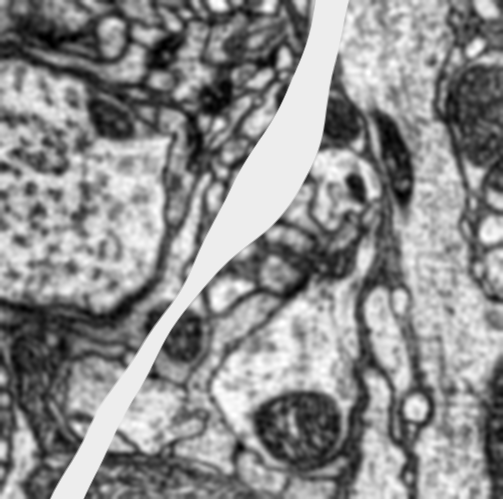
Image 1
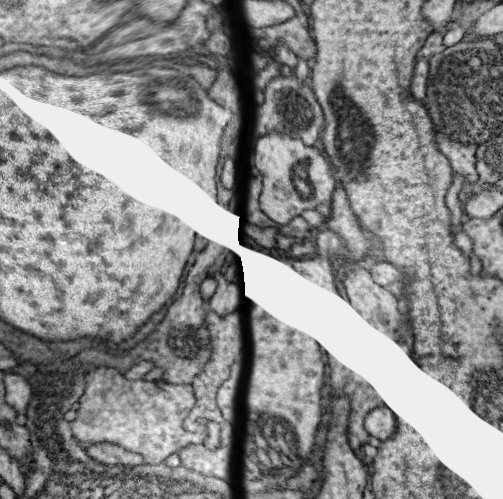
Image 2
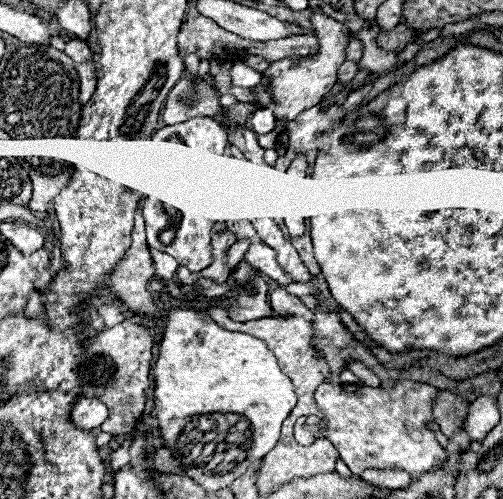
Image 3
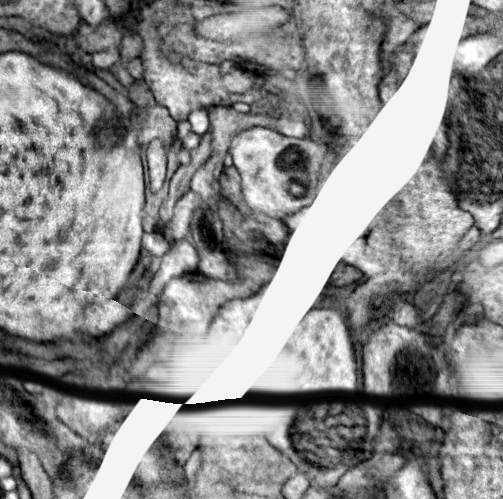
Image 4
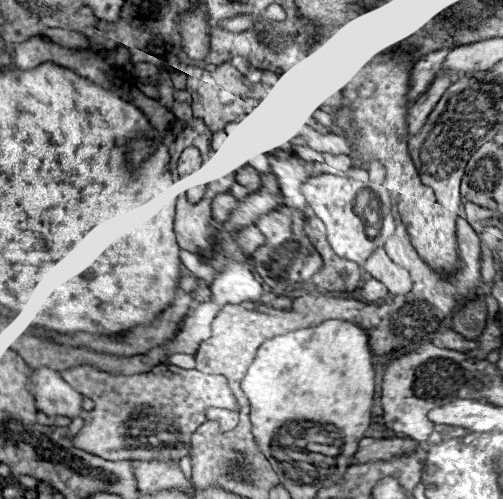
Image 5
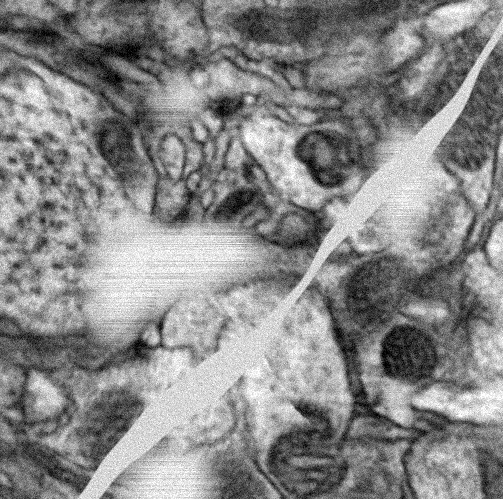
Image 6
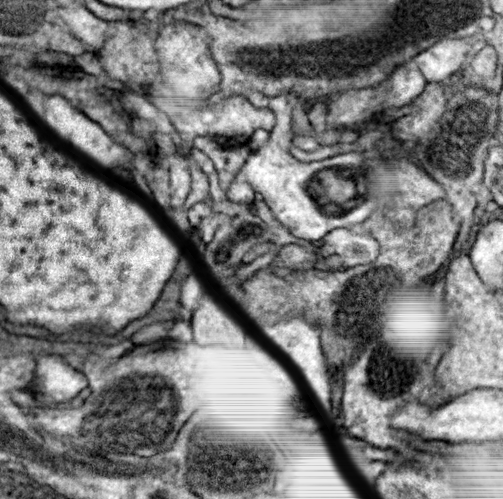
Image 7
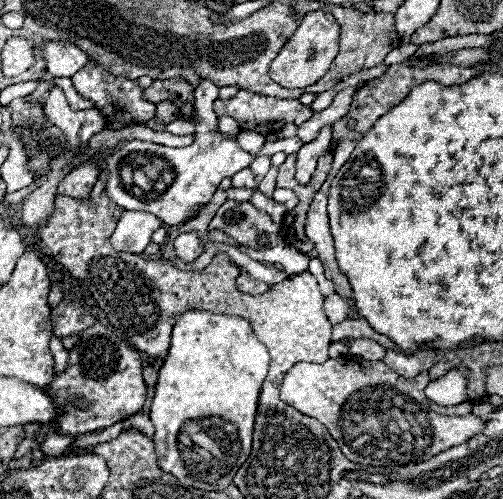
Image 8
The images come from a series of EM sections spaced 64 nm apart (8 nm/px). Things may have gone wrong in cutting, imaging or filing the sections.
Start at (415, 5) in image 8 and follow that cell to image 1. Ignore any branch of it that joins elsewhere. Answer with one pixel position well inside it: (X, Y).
(112, 29)

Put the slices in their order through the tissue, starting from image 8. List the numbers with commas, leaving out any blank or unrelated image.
8, 7, 6, 5, 4, 3, 2, 1

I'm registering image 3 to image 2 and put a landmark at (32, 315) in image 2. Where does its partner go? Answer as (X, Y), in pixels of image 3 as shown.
(483, 323)

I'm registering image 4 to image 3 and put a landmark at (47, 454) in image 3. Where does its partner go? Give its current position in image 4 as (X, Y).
(491, 435)

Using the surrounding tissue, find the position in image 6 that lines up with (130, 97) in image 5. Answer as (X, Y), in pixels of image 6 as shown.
(84, 79)

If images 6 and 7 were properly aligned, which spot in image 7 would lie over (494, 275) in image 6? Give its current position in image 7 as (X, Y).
(479, 282)

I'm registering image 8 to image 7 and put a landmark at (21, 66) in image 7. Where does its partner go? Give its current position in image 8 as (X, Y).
(468, 54)

